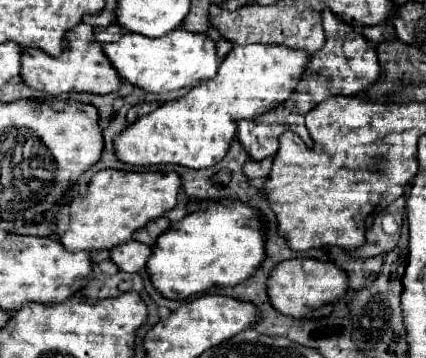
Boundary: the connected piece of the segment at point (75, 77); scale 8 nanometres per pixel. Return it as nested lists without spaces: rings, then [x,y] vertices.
[[[79,23],[75,25],[67,37],[65,37],[65,49],[59,57],[51,57],[47,53],[41,53],[39,49],[23,49],[21,51],[21,79],[27,87],[35,91],[43,91],[47,95],[61,95],[61,93],[97,93],[107,95],[119,89],[121,81],[117,77],[117,71],[109,61],[105,59],[101,51],[101,43],[93,39],[93,27]]]

